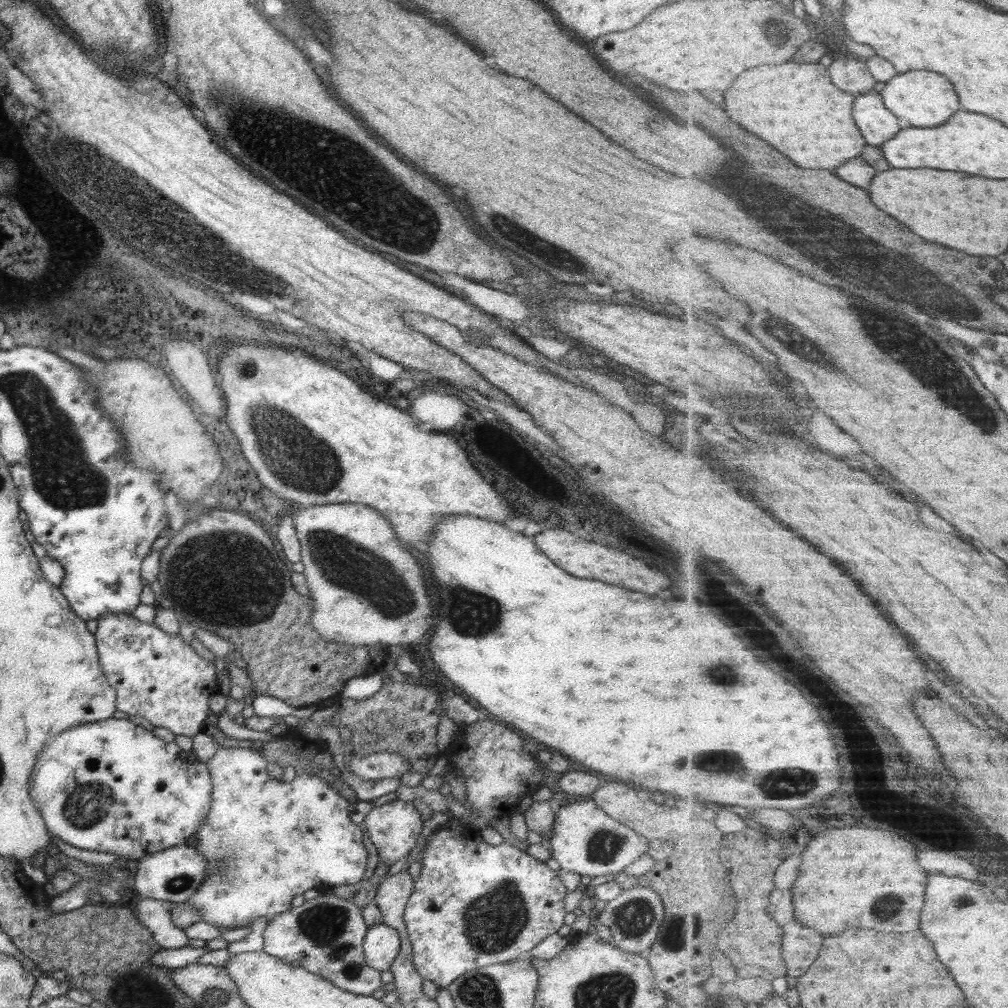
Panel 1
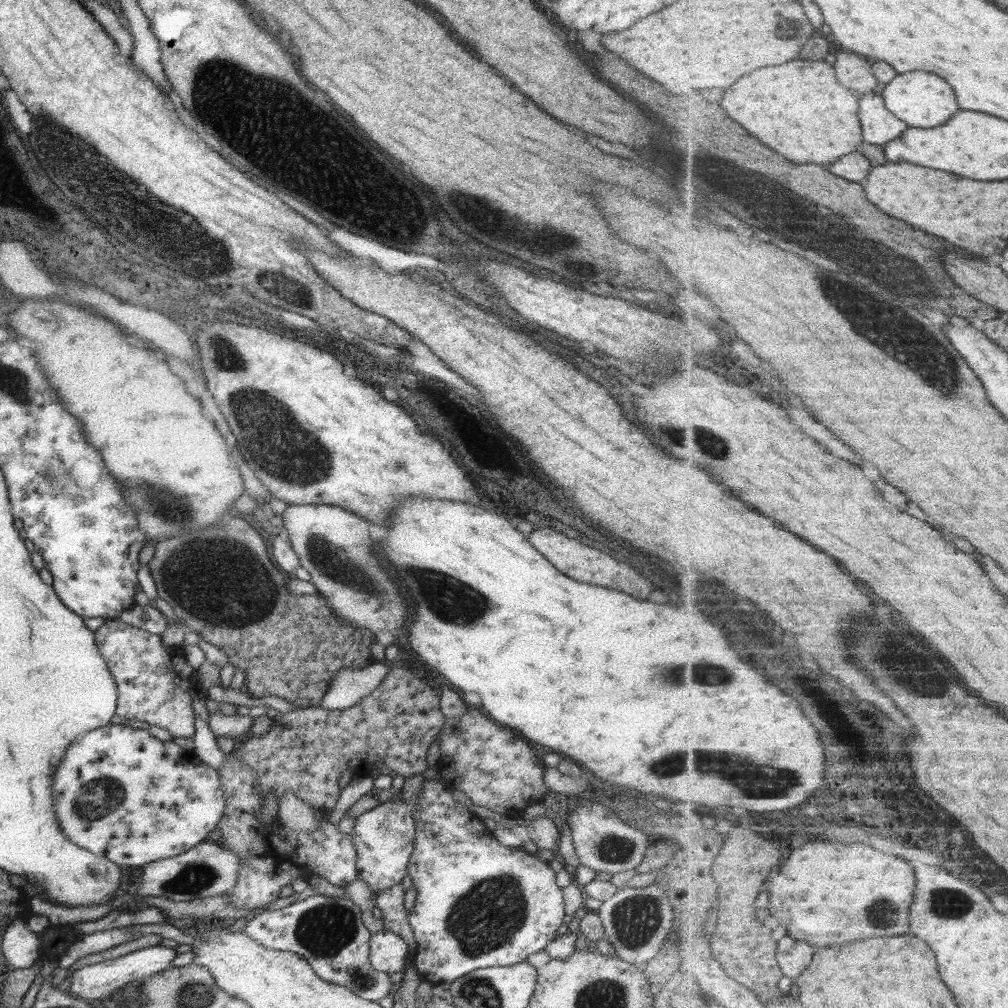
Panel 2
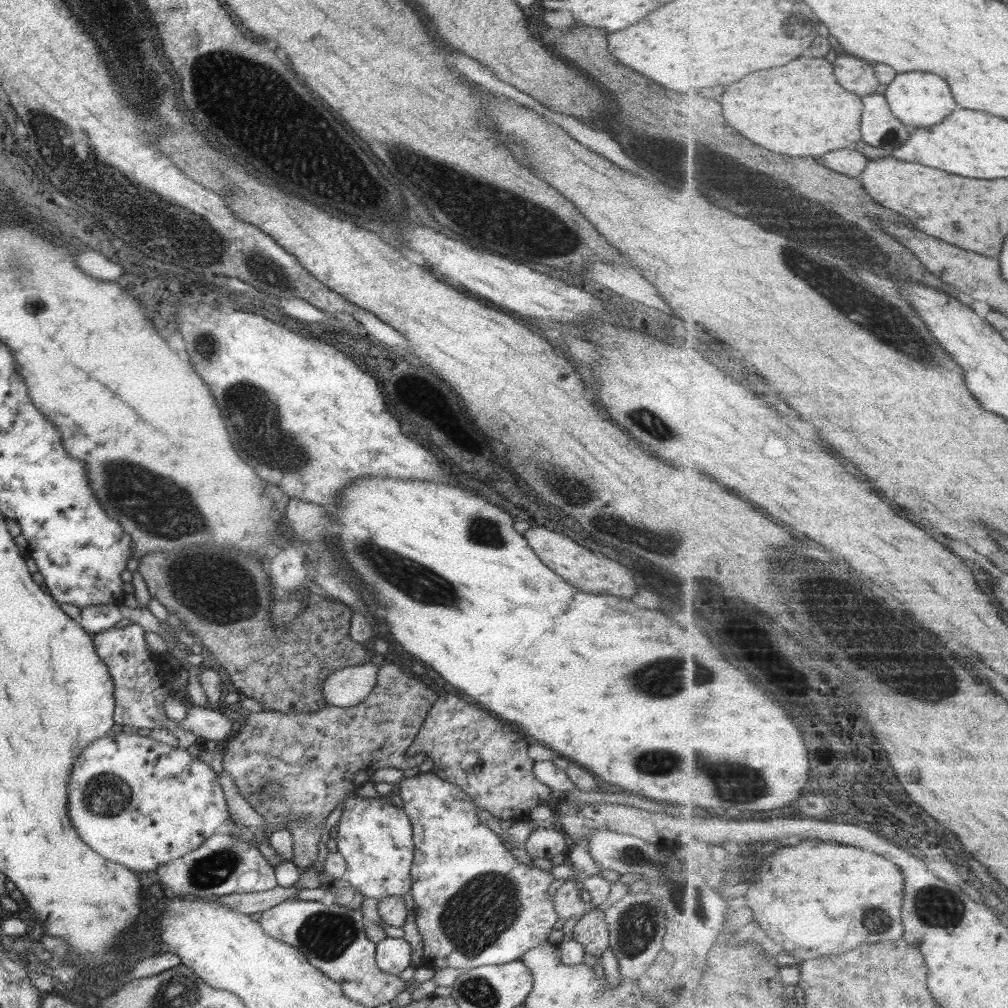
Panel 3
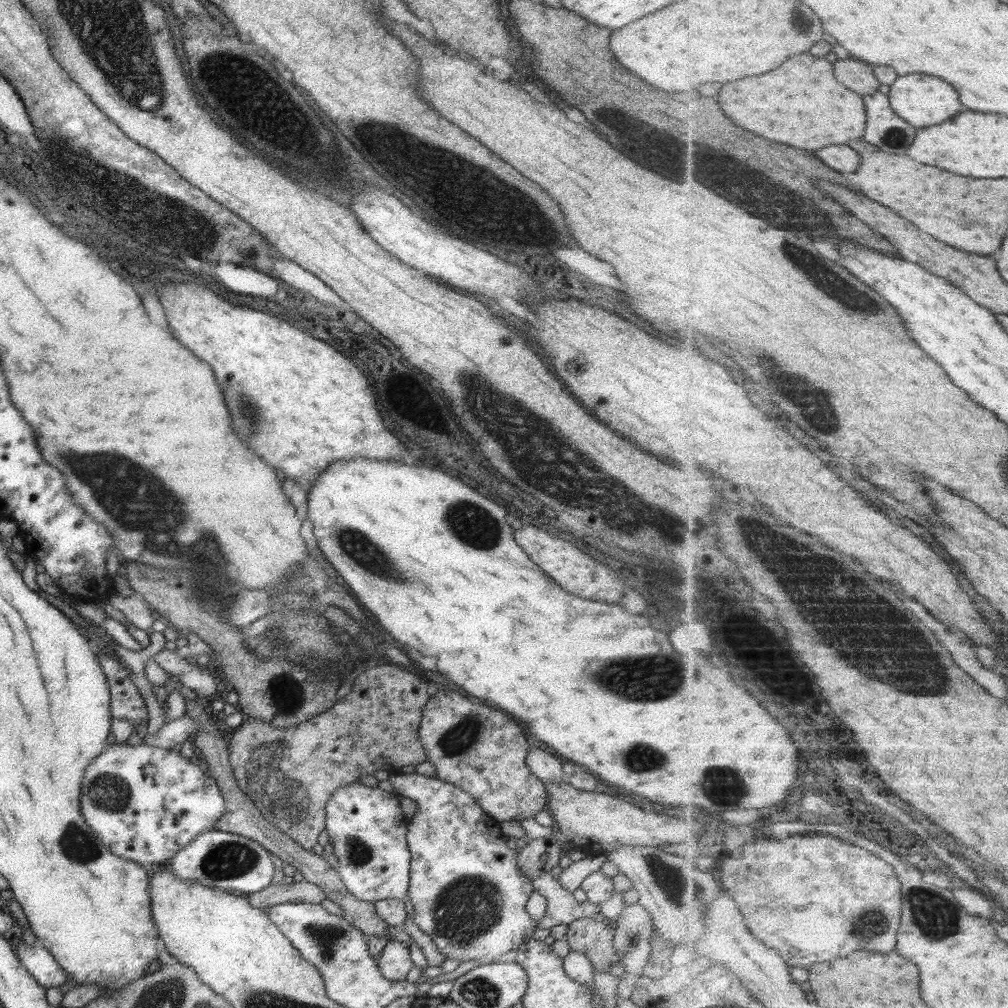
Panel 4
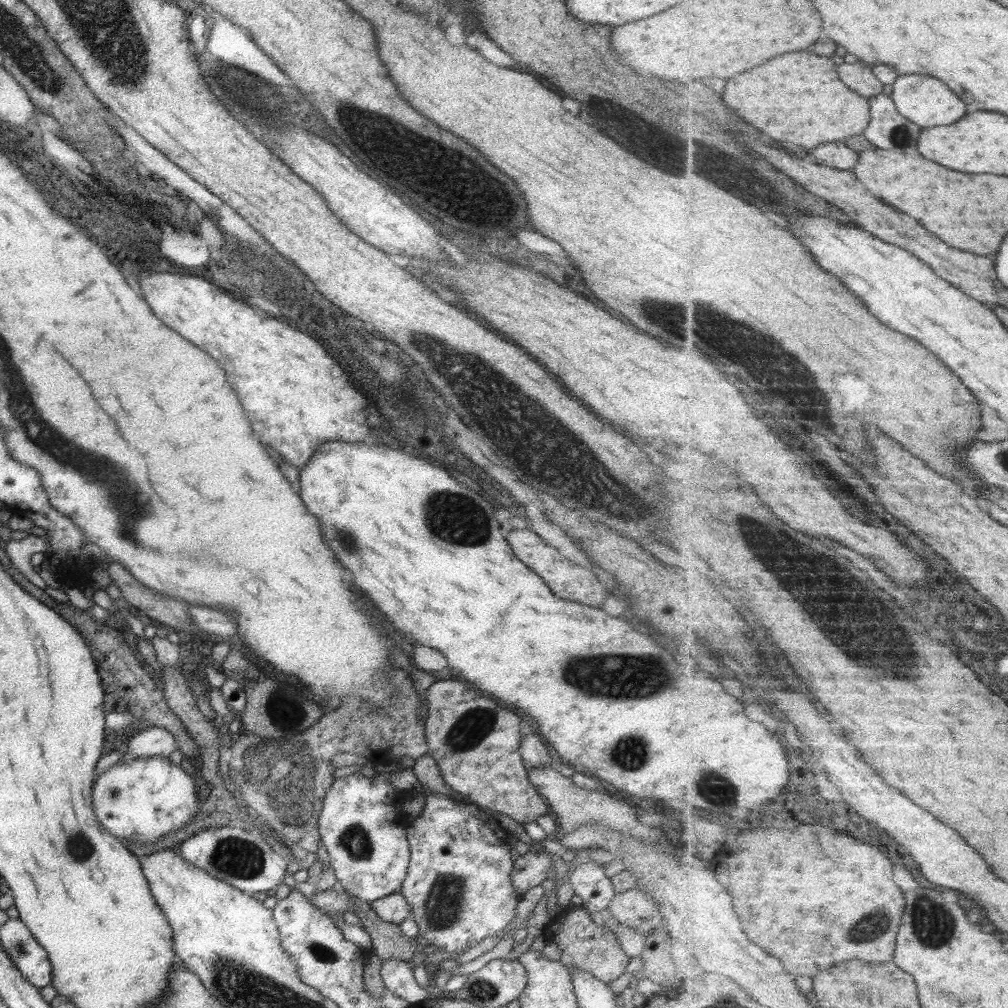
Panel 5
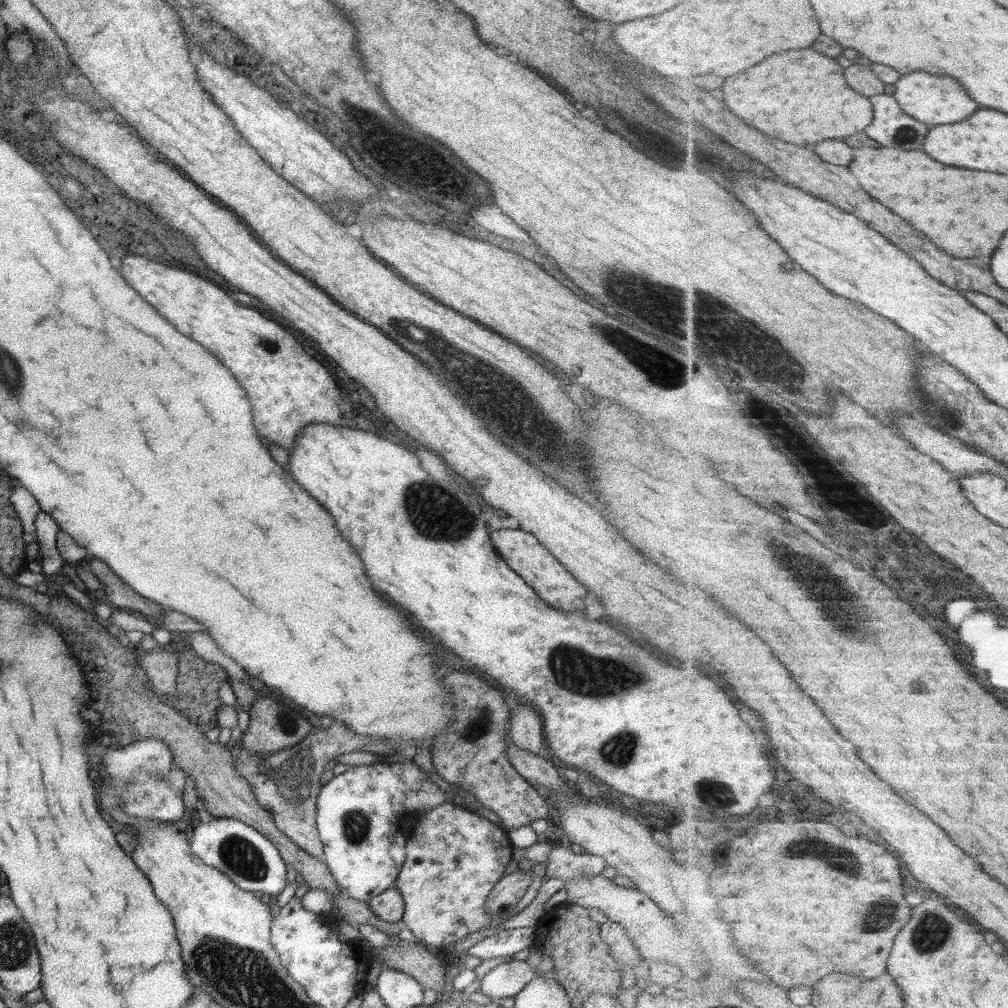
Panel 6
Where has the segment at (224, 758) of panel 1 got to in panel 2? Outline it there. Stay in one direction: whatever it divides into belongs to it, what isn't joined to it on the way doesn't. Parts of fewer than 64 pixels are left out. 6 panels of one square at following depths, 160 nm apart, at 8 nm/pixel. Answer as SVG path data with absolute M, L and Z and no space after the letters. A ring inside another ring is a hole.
M227 752L226 759L221 763L220 768L217 770L218 775L220 776L220 783L222 784L222 789L224 790L224 803L225 809L223 809L223 817L221 817L221 821L217 823L217 827L215 827L215 832L219 832L220 834L220 845L223 850L229 850L229 852L233 852L235 854L235 858L240 858L240 867L239 871L237 871L237 883L235 883L235 887L233 889L229 889L226 894L221 894L223 896L227 895L230 898L230 901L240 909L254 909L259 907L266 907L272 901L276 900L279 897L279 892L283 886L287 886L291 884L291 880L297 880L297 878L307 878L307 876L311 876L311 874L317 874L317 876L321 876L325 881L329 882L329 884L333 884L333 886L337 887L347 887L351 882L357 879L357 875L355 875L355 849L353 849L353 845L351 845L351 834L341 834L337 829L337 824L333 825L328 822L329 814L328 810L321 810L321 814L313 814L313 818L318 822L318 828L312 833L295 833L292 830L286 829L279 822L279 816L275 815L275 820L273 822L264 824L260 817L261 814L261 805L263 801L258 797L258 792L256 792L256 780L252 773L248 769L246 764L240 764L232 754Z

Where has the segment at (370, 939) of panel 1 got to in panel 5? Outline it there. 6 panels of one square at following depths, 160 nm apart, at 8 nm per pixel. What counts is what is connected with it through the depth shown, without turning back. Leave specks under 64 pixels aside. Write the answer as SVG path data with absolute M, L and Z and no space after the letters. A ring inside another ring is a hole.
M397 959L383 961L380 966L380 977L386 990L408 1005L435 997L418 985L408 962Z

